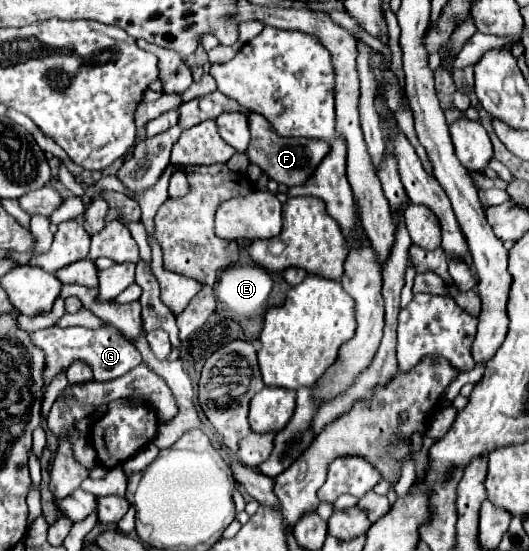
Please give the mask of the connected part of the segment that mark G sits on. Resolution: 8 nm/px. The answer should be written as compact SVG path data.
M54 325L54 327L30 333L30 339L34 341L34 345L38 345L44 351L44 357L46 357L46 365L42 371L44 387L48 387L52 383L52 379L58 377L60 373L66 373L68 365L74 361L86 363L94 373L94 381L112 381L142 363L140 351L128 339L124 339L122 333L118 329L114 329L112 325L102 325L98 329L88 329L88 327L62 329L62 327Z

